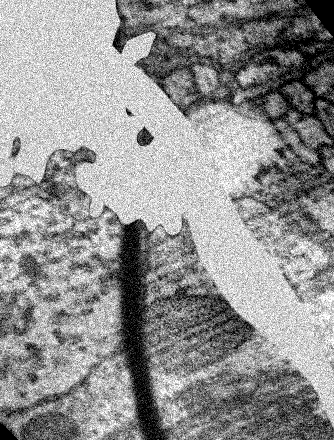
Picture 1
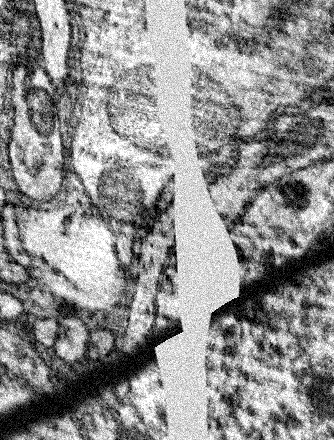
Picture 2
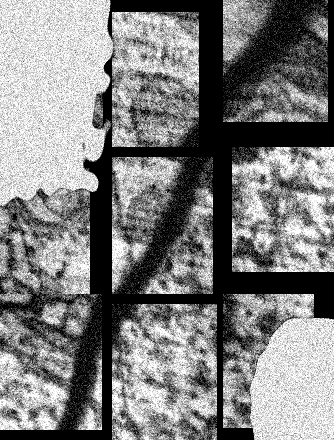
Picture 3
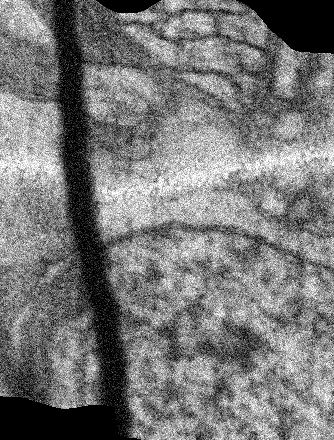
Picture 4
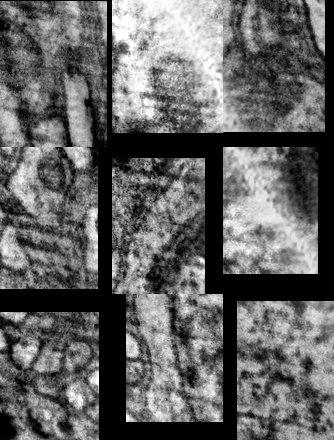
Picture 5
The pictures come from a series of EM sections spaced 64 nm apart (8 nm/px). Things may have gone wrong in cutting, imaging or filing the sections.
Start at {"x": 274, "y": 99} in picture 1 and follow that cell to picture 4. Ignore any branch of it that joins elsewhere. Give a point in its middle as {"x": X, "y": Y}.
{"x": 251, "y": 91}

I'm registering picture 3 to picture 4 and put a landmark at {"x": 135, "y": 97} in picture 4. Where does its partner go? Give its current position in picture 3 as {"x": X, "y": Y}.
{"x": 48, "y": 209}

